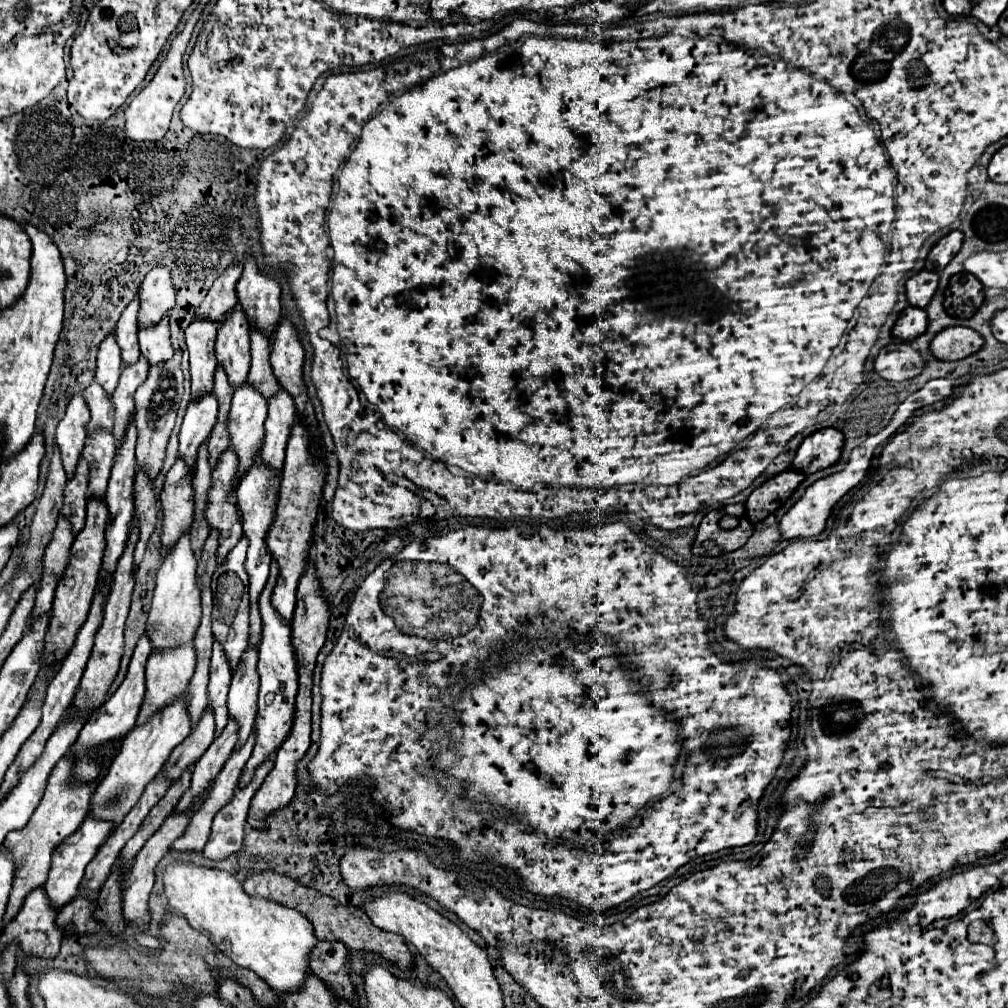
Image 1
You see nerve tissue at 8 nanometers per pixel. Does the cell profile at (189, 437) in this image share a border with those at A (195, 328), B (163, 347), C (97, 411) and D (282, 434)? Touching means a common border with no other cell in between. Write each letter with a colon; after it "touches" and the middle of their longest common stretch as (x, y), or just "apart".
A: touches (202, 396)
B: apart
C: apart
D: apart

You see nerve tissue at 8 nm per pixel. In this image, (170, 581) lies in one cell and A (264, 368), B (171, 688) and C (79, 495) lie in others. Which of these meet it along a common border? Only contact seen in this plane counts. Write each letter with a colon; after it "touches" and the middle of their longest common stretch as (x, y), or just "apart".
A: apart
B: touches (172, 647)
C: apart

